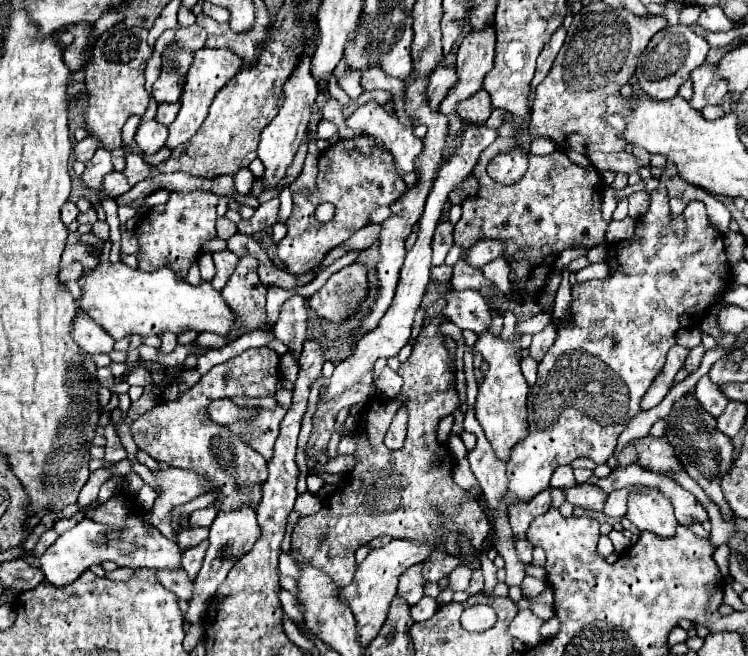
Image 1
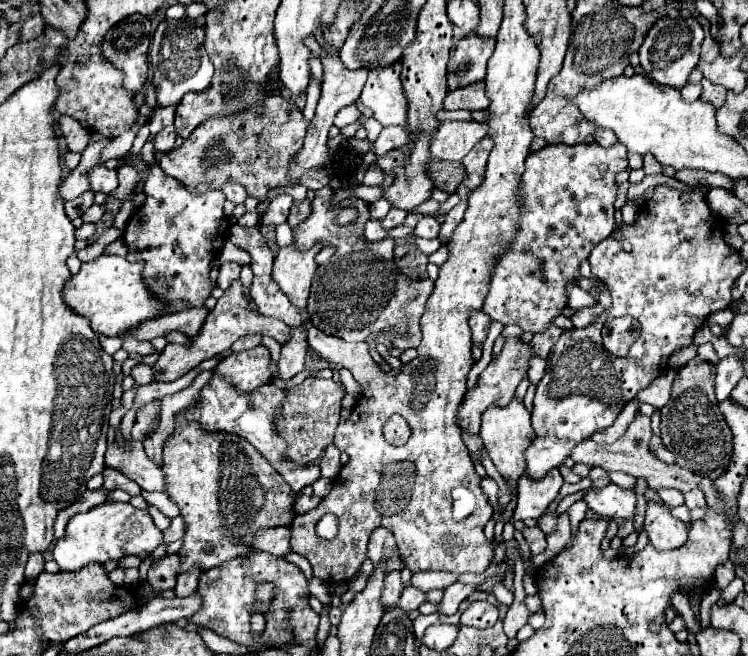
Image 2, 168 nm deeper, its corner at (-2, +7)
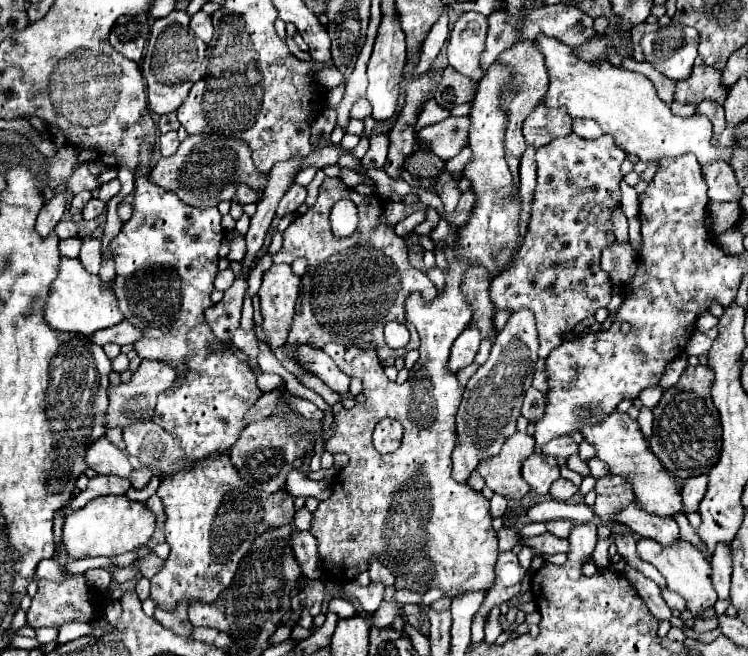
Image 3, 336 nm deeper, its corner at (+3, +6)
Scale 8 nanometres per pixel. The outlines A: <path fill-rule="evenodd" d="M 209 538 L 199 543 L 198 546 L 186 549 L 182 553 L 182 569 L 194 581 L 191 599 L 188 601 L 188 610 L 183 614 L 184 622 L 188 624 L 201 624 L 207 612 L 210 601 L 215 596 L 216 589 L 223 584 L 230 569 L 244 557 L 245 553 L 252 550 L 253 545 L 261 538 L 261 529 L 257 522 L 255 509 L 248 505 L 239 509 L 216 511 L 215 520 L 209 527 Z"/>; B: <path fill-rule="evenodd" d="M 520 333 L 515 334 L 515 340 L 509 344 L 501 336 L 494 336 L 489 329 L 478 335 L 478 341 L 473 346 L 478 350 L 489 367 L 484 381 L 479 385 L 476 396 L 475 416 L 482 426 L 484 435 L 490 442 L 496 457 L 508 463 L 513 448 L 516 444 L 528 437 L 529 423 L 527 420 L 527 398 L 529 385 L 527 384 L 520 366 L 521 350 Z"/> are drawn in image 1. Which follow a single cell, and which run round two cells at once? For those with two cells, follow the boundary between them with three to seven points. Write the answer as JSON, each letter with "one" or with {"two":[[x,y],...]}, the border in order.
{"A":{"two":[[208,540],[200,569],[194,580]]},"B":"one"}

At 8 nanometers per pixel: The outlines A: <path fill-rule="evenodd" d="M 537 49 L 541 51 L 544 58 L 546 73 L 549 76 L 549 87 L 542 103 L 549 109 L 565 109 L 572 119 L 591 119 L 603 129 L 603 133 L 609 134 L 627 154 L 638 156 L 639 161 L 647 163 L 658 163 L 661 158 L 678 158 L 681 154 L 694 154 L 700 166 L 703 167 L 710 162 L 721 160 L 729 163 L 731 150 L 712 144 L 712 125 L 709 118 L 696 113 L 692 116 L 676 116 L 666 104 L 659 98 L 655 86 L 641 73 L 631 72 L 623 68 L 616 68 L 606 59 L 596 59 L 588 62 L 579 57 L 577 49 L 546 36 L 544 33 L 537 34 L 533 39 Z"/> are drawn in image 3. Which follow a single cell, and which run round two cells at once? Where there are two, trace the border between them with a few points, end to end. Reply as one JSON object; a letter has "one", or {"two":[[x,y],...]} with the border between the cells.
{"A":"one"}

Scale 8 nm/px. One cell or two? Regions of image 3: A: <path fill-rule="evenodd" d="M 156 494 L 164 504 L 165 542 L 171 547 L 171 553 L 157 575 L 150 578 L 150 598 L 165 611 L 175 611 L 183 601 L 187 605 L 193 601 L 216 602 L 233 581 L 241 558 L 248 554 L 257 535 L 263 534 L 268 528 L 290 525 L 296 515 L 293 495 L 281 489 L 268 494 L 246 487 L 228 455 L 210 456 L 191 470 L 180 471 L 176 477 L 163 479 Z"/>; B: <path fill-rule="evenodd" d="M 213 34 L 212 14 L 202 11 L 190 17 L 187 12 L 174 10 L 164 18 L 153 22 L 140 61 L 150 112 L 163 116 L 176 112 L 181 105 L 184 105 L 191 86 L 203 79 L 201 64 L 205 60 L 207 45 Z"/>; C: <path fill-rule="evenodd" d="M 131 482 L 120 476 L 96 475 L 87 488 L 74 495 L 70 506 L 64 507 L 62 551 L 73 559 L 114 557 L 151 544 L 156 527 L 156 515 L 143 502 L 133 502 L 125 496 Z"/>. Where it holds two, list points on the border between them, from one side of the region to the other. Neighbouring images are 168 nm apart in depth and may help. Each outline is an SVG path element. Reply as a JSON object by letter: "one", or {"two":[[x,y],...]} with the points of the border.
{"A":"one","B":{"two":[[190,17],[189,27],[207,44]]},"C":{"two":[[124,495],[108,494],[95,497],[66,515]]}}

